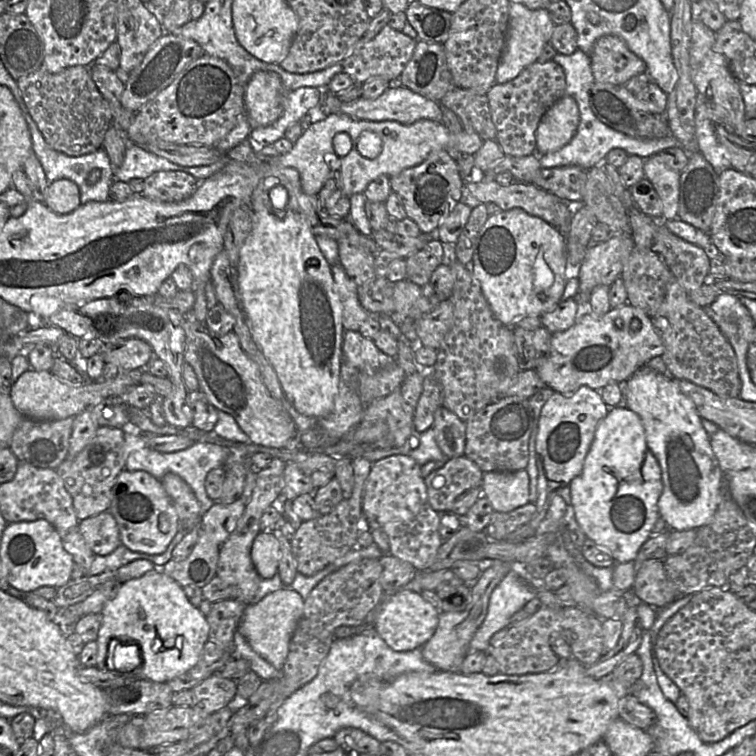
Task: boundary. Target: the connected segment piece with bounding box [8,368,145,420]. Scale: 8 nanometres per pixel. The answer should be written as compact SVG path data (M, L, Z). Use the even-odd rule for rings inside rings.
M29 369L9 388L8 392L15 408L24 416L38 420L60 420L75 417L84 410L100 404L107 398L118 398L129 388L140 384L144 369L121 371L108 381L88 381L81 386L71 386L56 378L50 371Z

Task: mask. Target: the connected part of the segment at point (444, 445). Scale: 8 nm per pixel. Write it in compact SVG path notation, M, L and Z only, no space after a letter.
M438 407L431 426L435 440L446 458L464 455L466 444L466 422L445 407Z

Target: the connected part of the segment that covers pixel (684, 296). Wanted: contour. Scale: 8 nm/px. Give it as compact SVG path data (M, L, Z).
M672 277L664 301L652 316L664 345L662 359L673 378L690 380L724 397L739 397L741 379L736 353L708 311L690 299L690 294Z

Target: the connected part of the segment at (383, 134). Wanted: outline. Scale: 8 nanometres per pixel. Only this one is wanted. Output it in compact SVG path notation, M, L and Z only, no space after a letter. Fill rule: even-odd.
M332 113L304 130L291 151L279 155L267 162L270 165L295 168L301 179L302 189L309 195L317 195L328 179L335 178L337 185L349 197L363 193L367 186L381 175L395 176L426 160L432 151L444 149L456 161L458 154L474 154L484 140L475 132L465 130L451 134L442 122L421 119L412 124L401 124L394 120L369 121L357 120L343 113ZM364 131L377 133L382 140L382 150L374 158L363 156L358 150L358 141ZM338 133L350 135L352 149L345 156L339 156L334 150L333 140Z

